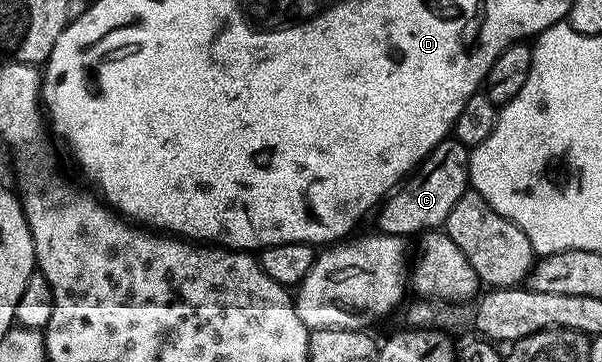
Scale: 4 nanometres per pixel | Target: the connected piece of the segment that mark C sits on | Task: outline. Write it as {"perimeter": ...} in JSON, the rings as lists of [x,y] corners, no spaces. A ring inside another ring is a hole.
{"perimeter":[[[444,140],[428,158],[419,163],[417,169],[378,207],[374,215],[378,233],[392,234],[406,239],[407,234],[422,235],[429,230],[438,230],[453,212],[453,204],[469,188],[471,173],[469,160],[471,150],[460,142]]]}

